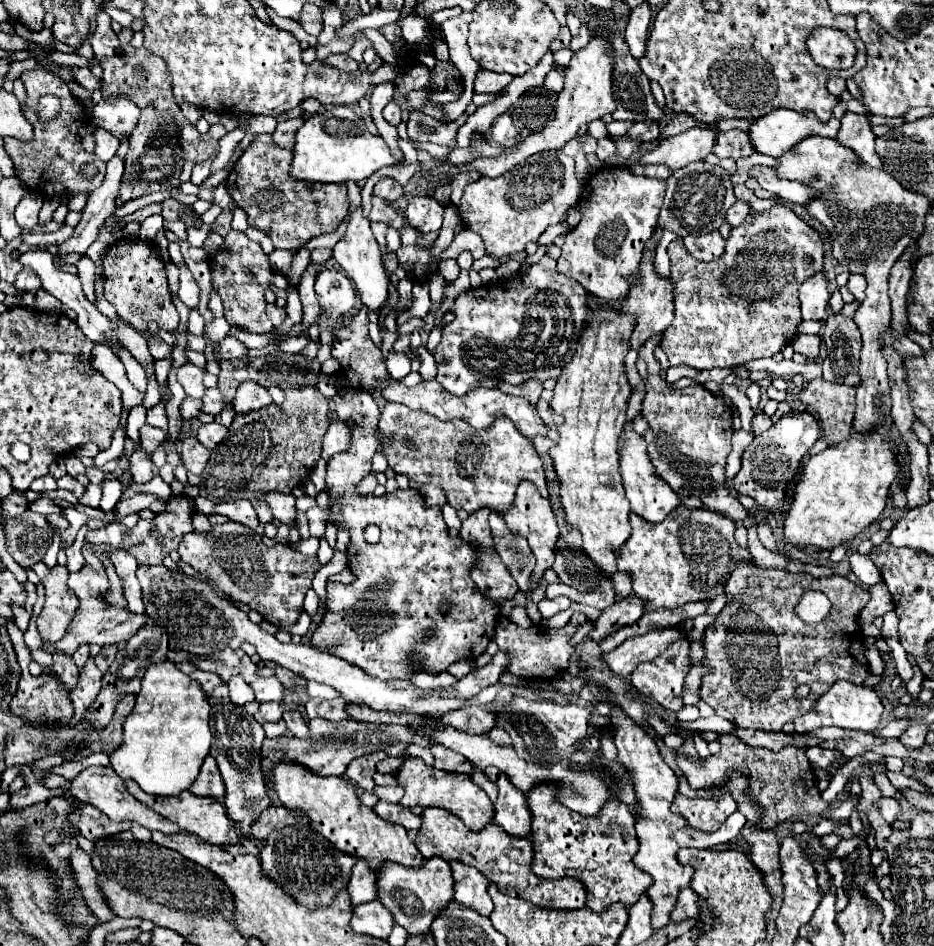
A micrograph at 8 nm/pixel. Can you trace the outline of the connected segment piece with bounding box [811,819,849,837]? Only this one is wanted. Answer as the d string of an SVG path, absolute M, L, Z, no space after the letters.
M822 819L812 830L811 833L815 836L822 837L824 835L833 833L834 830L841 824L848 824L847 819L840 821L831 821L828 819Z

